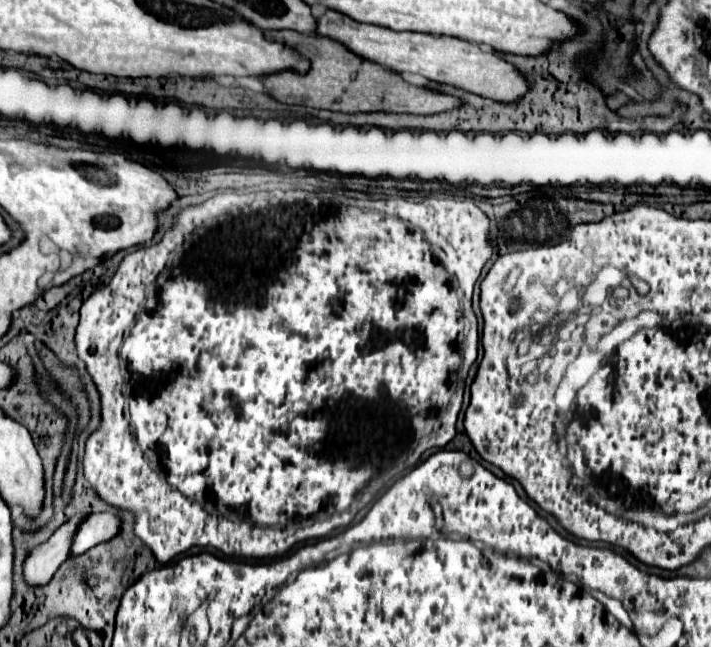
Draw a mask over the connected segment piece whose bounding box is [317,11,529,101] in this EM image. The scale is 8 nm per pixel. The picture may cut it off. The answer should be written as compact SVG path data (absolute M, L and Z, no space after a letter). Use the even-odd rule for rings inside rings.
M327 11L317 21L317 33L341 41L359 57L373 63L389 67L397 73L417 73L429 81L451 85L465 93L479 93L479 97L489 97L493 101L519 101L529 93L529 81L517 73L511 63L505 63L493 51L455 37L435 37L411 31L393 31L379 25L359 23L339 11Z

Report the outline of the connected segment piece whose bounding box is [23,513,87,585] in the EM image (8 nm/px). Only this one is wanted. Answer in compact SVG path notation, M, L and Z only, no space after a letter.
M77 513L73 515L67 523L63 523L55 533L53 537L35 547L29 557L25 559L25 565L23 565L23 573L25 573L25 581L29 585L45 585L51 581L53 573L59 569L59 565L71 555L71 541L73 541L73 535L79 527L79 523L85 519L87 515L85 513Z

